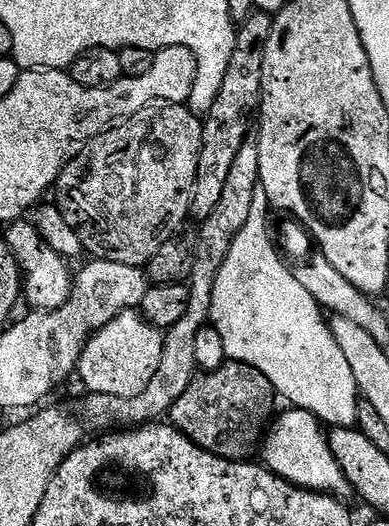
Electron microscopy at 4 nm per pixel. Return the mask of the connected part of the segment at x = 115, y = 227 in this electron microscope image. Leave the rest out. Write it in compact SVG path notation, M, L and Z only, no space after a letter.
M155 105L145 107L140 113L136 113L131 119L124 119L121 123L113 126L110 130L105 131L103 135L97 135L88 146L82 150L82 153L74 158L66 168L59 173L56 184L58 199L56 206L60 213L64 213L64 221L76 229L80 237L83 248L95 259L104 261L116 261L120 265L132 265L133 267L145 268L146 264L160 253L160 249L165 243L171 242L174 236L179 234L187 226L186 219L191 218L190 202L192 193L196 185L196 169L200 161L200 145L202 144L202 124L203 120L195 115L186 105Z

